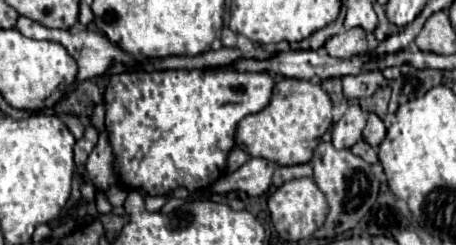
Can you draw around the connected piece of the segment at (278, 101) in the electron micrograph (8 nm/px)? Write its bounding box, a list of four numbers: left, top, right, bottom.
[236,79,332,165]

